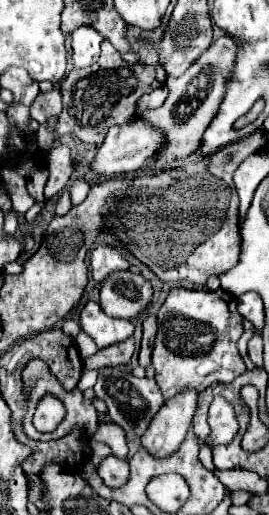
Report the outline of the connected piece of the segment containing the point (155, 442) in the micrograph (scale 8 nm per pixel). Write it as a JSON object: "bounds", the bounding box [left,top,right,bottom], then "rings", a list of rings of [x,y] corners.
{"bounds":[142,389,198,457],"rings":[[[186,389],[180,397],[164,401],[160,413],[156,413],[156,417],[148,423],[148,433],[142,437],[142,447],[158,457],[174,453],[192,425],[196,401],[198,393],[194,389]]]}

